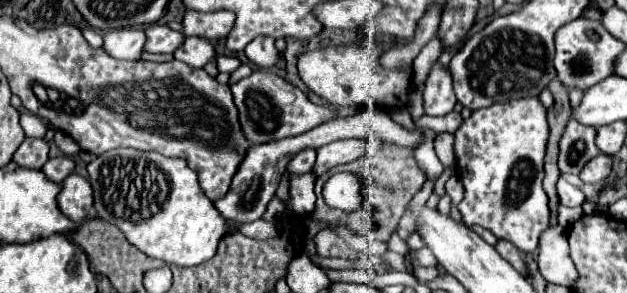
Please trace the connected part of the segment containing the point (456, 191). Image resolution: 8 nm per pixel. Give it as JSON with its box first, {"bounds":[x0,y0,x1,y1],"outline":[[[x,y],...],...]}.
{"bounds":[446,175,464,207],"outline":[[[453,175],[446,181],[446,193],[448,193],[450,199],[454,201],[454,207],[462,201],[464,197],[464,187],[458,175]]]}

